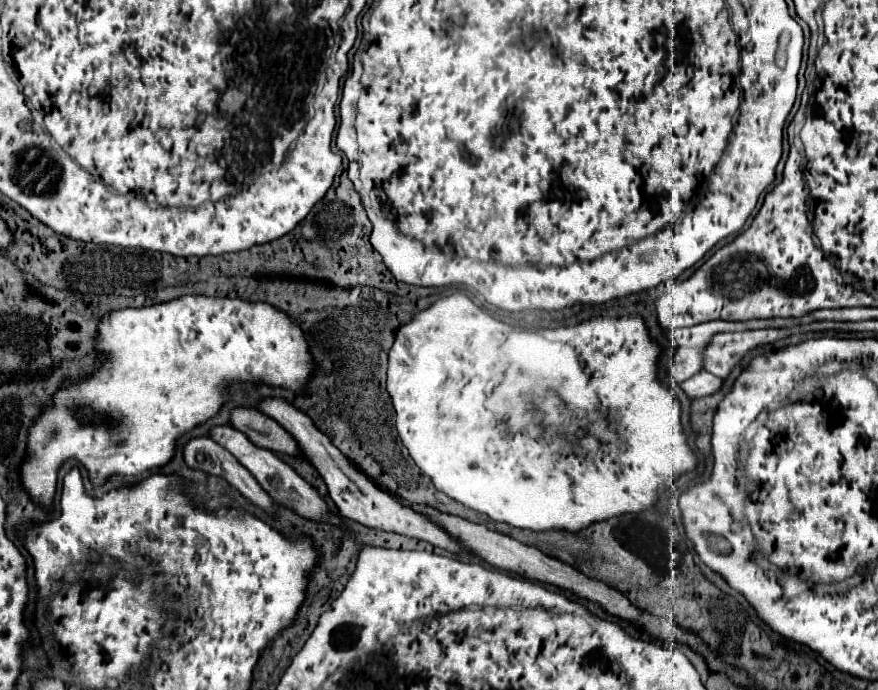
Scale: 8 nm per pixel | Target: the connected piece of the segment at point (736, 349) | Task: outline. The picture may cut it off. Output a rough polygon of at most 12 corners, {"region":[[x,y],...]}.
{"region":[[788,329],[716,333],[704,349],[704,371],[726,379],[748,349]]}

